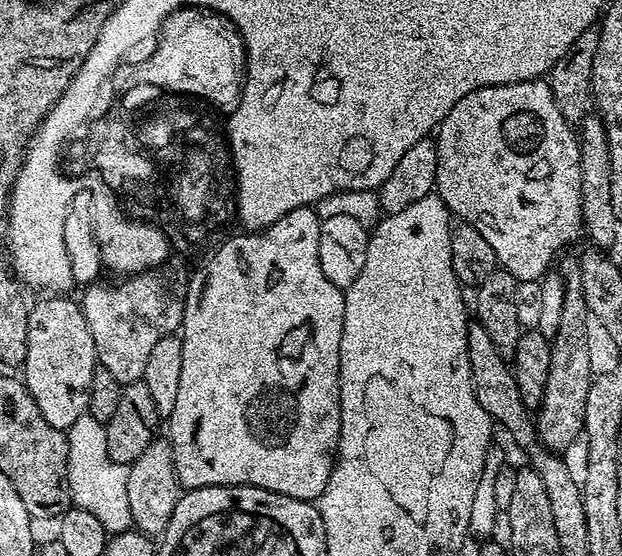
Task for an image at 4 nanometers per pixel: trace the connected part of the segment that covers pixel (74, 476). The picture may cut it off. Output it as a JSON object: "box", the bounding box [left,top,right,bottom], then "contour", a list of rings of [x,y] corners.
{"box":[68,413,133,536],"contour":[[[85,413],[68,428],[68,489],[72,493],[72,503],[86,509],[86,513],[94,513],[98,521],[102,521],[104,530],[109,536],[121,535],[133,526],[127,497],[128,467],[114,461],[110,453],[106,453],[106,433],[104,423],[95,416]]]}

